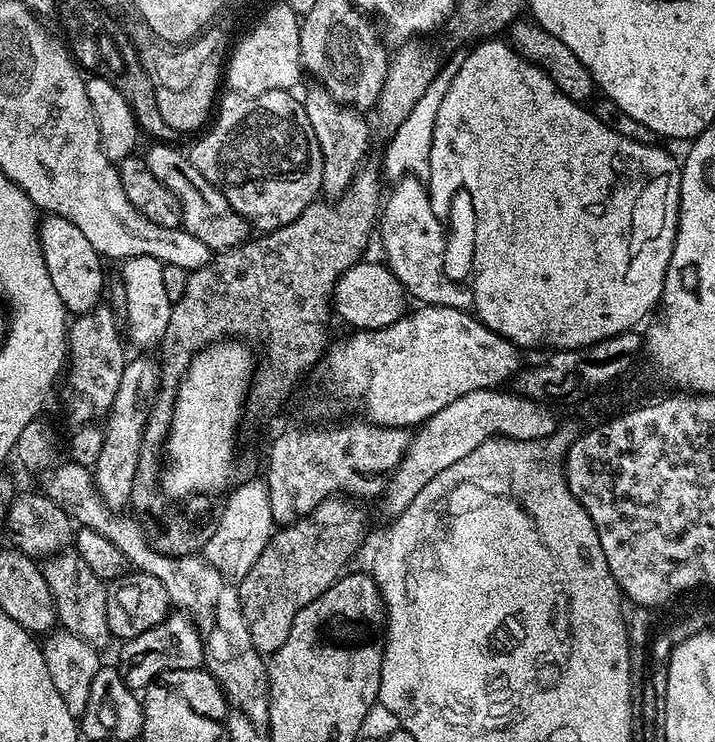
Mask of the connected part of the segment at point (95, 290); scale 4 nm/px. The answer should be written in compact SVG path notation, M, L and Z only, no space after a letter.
M48 214L39 221L38 235L50 282L54 282L54 290L58 290L64 309L73 317L78 317L101 307L106 296L105 261L96 253L94 246L90 246L82 230L78 230L74 222L66 222L66 218Z

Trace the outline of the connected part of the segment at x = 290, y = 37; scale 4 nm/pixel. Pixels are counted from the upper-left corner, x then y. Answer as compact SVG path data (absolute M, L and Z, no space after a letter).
M274 8L260 28L251 25L243 33L245 35L231 49L226 60L226 84L231 91L243 96L261 96L267 92L286 92L295 89L295 84L302 77L302 65L300 63L300 25L302 23L299 15L289 12L288 8Z

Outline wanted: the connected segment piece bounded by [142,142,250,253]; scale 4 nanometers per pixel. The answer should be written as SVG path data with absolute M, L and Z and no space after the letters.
M156 142L153 145L148 153L143 153L144 165L150 174L154 174L154 178L158 178L158 182L162 182L162 186L166 186L166 190L170 190L170 194L178 198L180 223L184 231L194 234L194 238L198 238L198 242L205 244L213 253L225 252L228 248L245 243L250 236L248 220L233 210L227 198L210 181L198 174L187 155L171 148L173 145L168 142Z

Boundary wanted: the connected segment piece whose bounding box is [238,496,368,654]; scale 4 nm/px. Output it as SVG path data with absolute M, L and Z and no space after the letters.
M332 496L301 520L277 527L272 533L270 542L266 542L266 550L258 554L258 562L250 566L250 574L246 574L243 580L239 581L242 614L250 630L250 638L261 654L278 651L290 634L290 626L294 626L294 618L298 618L298 610L314 602L314 598L326 594L332 583L345 575L349 567L347 564L351 562L352 555L359 550L360 543L364 540L364 523L368 520L367 514L356 504L359 503L355 499Z

